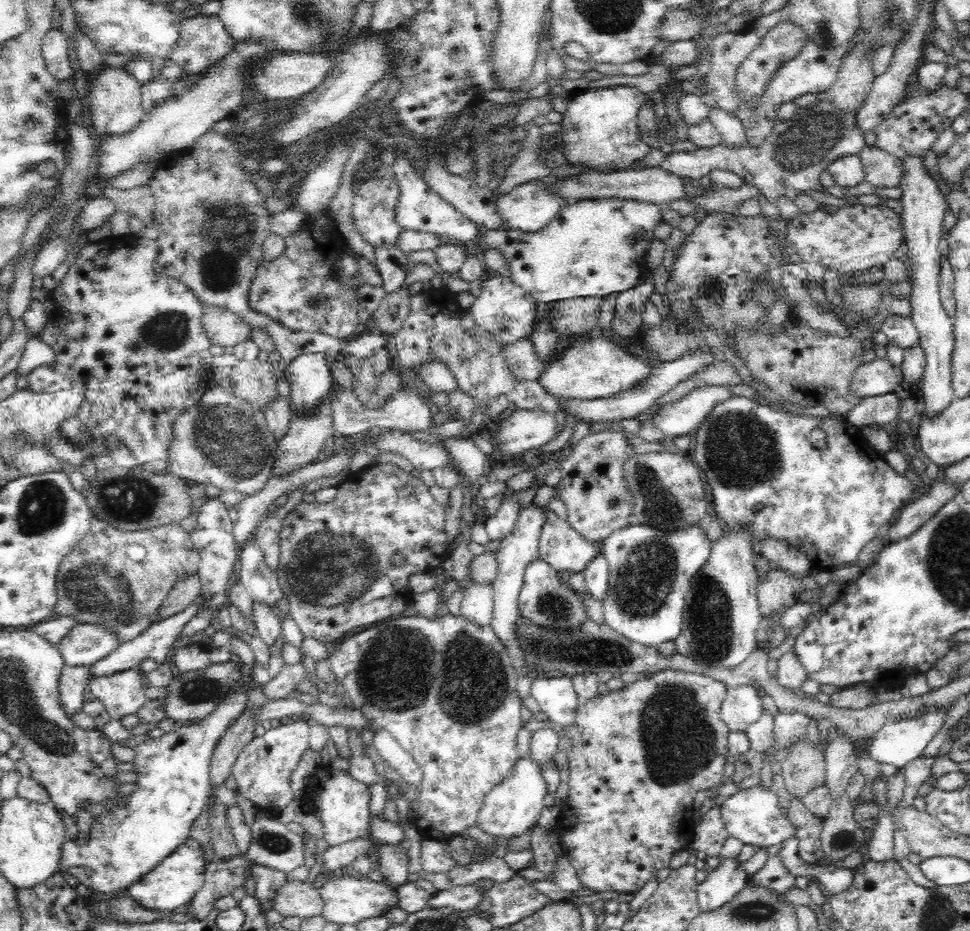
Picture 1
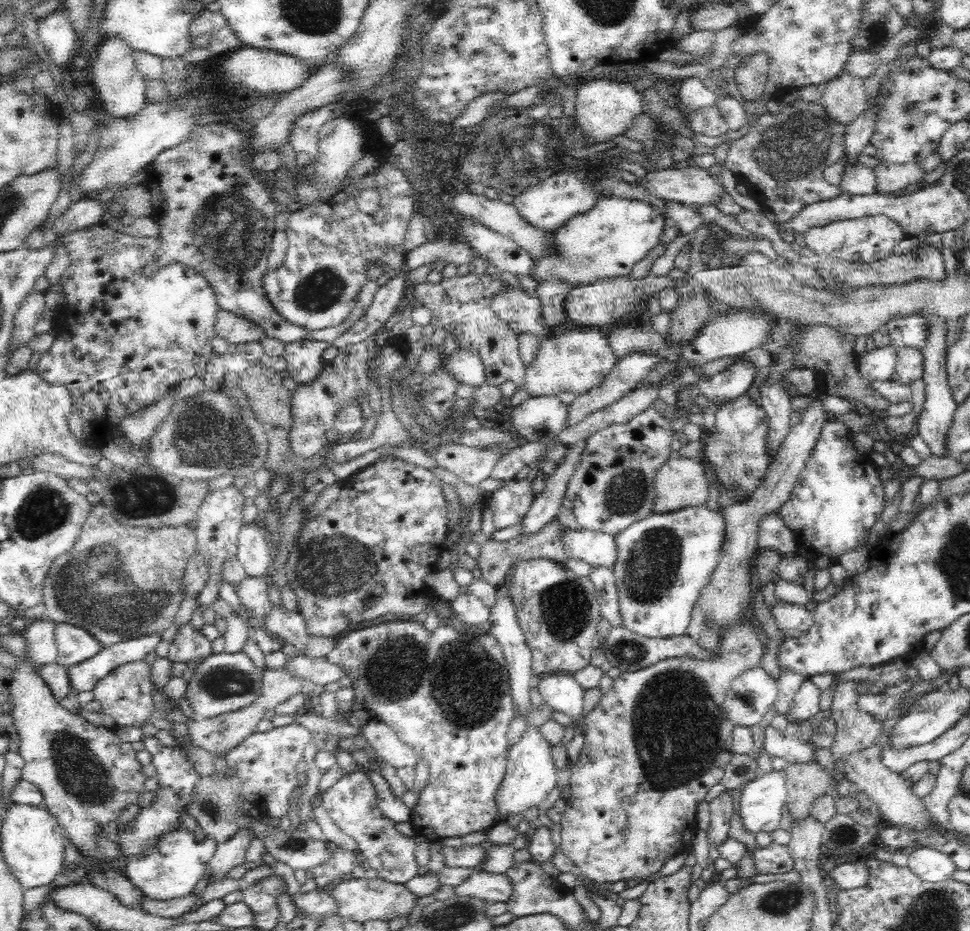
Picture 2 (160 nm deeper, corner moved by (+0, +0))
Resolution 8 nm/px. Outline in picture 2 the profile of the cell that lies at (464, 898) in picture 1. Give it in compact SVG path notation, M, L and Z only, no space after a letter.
M474 870L460 886L455 887L454 895L480 897L489 903L505 902L512 894L512 881L504 874Z

